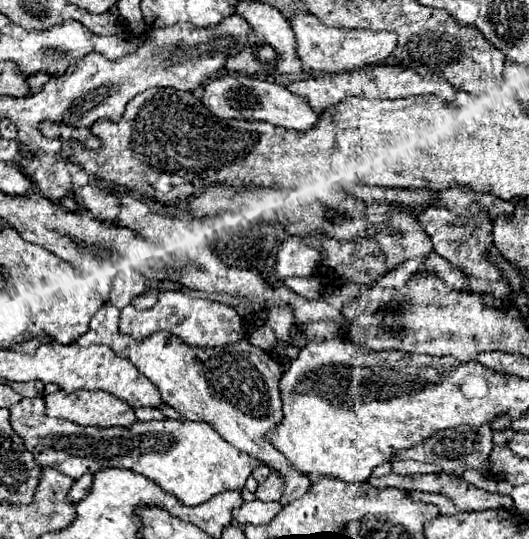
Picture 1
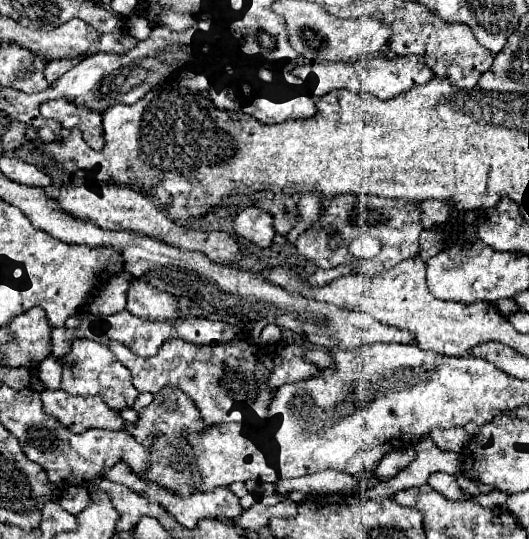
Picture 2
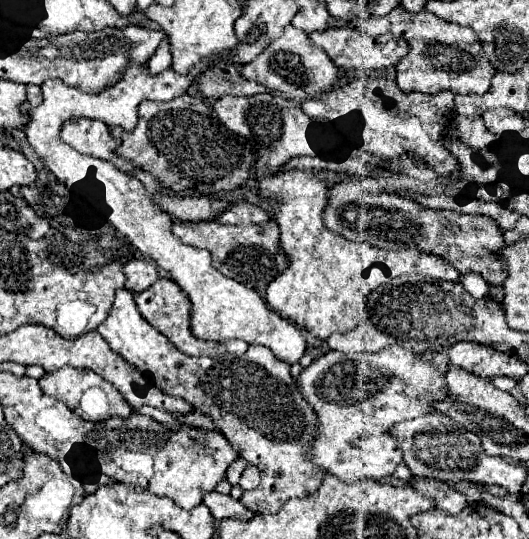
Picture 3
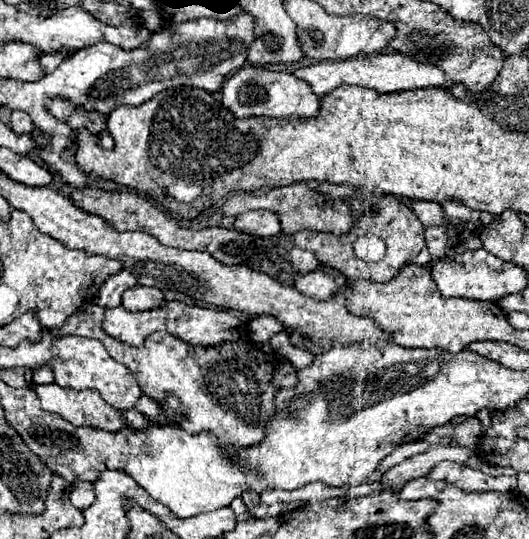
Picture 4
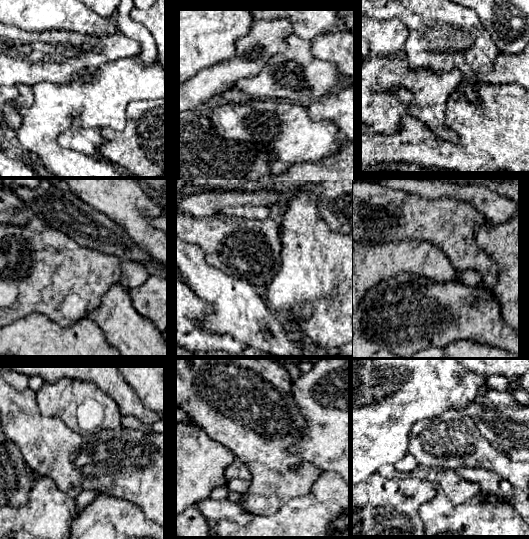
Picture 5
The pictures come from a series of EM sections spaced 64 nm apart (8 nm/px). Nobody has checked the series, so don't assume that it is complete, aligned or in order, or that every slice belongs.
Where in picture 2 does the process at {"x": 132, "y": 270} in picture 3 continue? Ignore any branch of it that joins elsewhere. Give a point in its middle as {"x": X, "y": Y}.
{"x": 113, "y": 299}

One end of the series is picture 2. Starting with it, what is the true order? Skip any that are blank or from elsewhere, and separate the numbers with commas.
2, 4, 1, 5, 3

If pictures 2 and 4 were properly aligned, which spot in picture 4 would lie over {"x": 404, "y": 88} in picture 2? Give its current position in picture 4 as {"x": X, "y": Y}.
{"x": 408, "y": 85}

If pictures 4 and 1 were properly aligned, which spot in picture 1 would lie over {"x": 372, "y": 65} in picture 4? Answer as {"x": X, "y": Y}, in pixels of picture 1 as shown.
{"x": 373, "y": 74}

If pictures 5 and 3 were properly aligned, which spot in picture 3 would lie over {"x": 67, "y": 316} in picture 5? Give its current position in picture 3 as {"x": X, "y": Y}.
{"x": 67, "y": 326}

